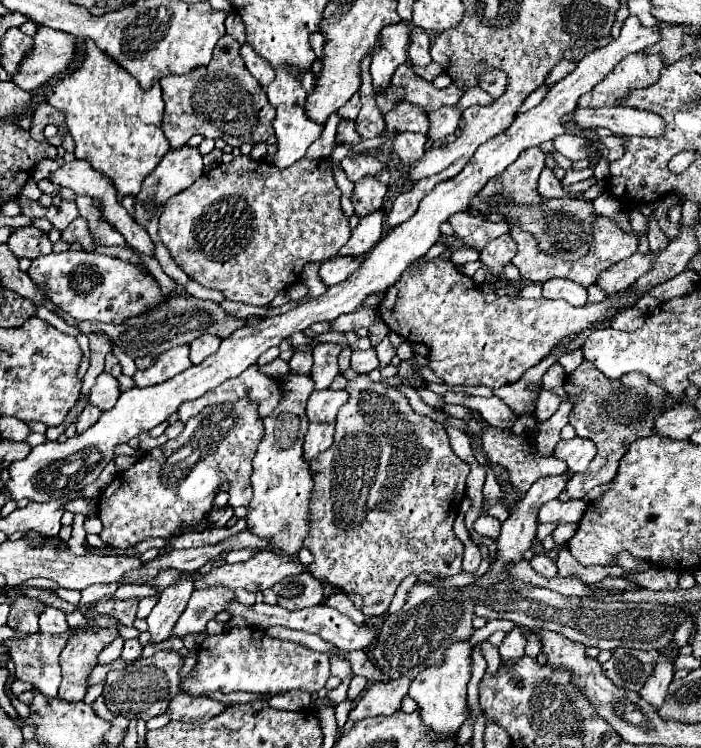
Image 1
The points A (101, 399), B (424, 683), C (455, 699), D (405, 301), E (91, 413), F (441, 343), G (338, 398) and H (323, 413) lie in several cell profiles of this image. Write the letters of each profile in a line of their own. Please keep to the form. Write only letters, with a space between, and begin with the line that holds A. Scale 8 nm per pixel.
A
B C
D F
E
G H

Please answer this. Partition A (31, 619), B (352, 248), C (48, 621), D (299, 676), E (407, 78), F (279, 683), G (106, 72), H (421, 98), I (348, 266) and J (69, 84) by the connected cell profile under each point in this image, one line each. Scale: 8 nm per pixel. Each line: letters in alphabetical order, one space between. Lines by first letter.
A
B
C
D F
E H
G J
I

